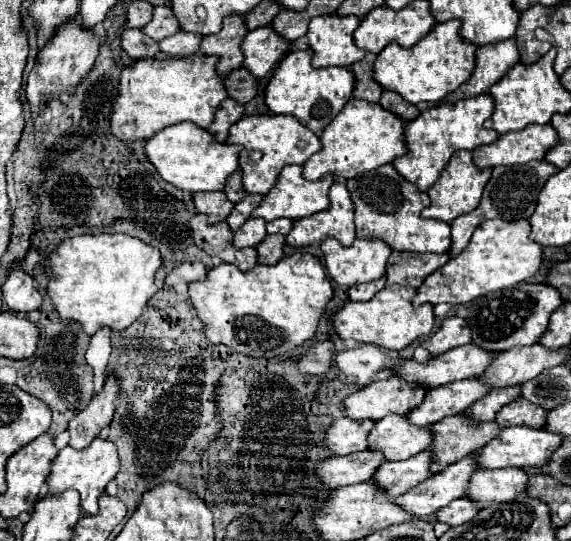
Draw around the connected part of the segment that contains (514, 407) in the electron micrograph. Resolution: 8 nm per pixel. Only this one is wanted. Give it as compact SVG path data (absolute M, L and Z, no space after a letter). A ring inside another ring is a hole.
M516 398L496 414L496 422L504 428L516 424L530 426L530 428L544 428L546 416L548 412L544 412L544 408L536 408L534 404L528 404L528 400L524 398Z

